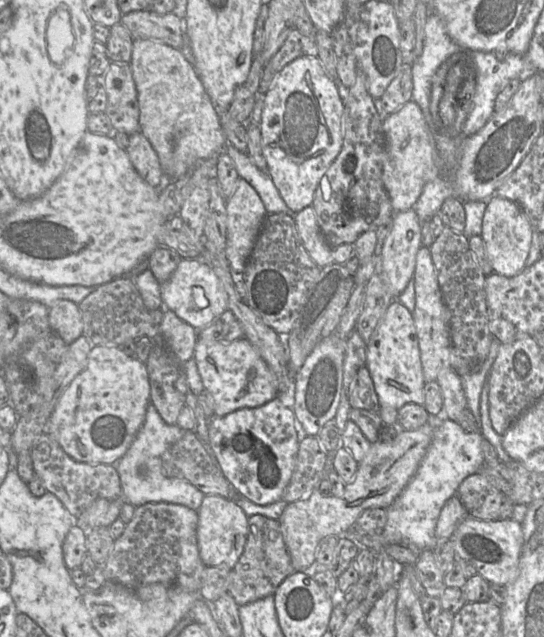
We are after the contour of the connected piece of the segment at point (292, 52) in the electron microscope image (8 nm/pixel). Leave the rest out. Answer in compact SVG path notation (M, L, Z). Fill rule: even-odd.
M293 28L277 53L266 63L256 93L266 94L276 74L287 64L301 56L317 56L313 36L305 36Z

